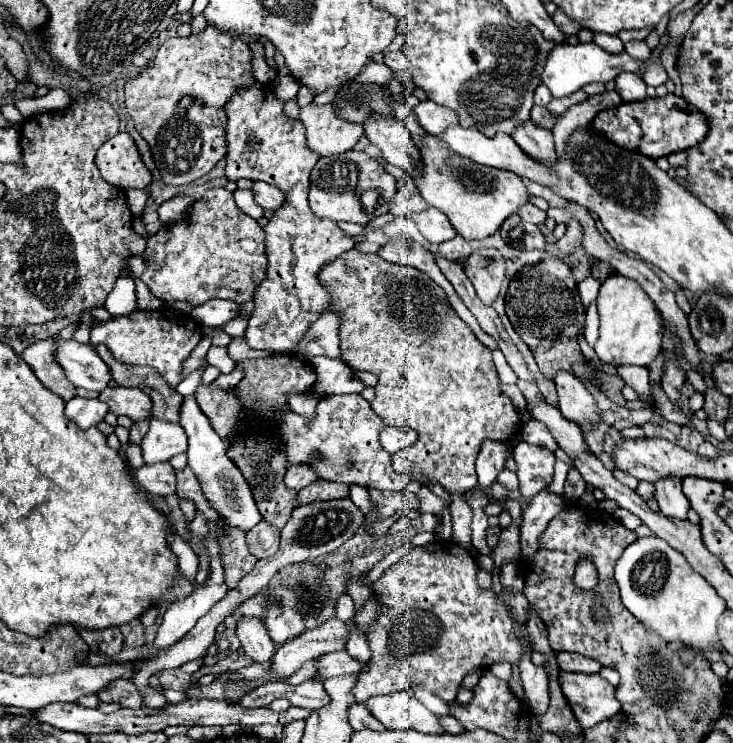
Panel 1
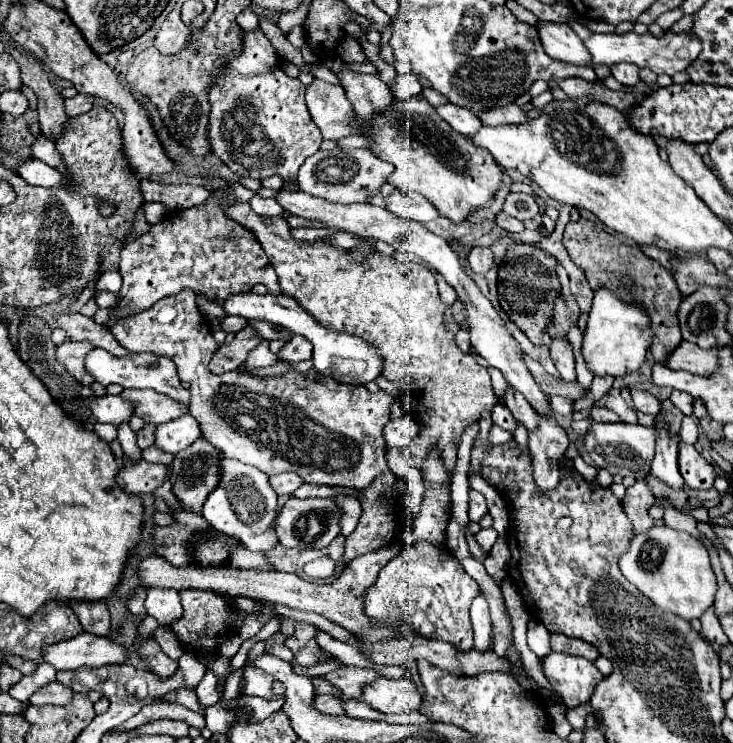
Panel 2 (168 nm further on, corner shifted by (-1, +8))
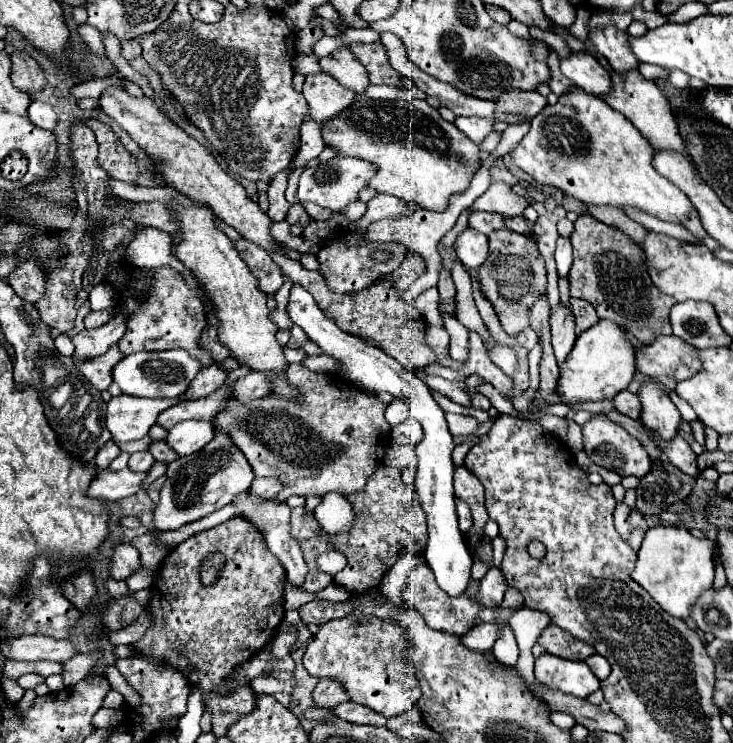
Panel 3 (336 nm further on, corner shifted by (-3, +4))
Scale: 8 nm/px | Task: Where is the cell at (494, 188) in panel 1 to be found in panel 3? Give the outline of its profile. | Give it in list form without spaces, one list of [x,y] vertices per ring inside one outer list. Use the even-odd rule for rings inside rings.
[[[355,98],[355,102],[343,110],[339,116],[329,120],[323,128],[323,140],[329,146],[339,150],[339,156],[355,156],[377,164],[377,174],[369,182],[371,188],[381,194],[391,194],[403,198],[409,204],[419,204],[425,210],[443,212],[449,206],[449,198],[453,194],[465,192],[469,182],[481,168],[479,146],[465,138],[461,130],[457,130],[451,122],[443,120],[439,112],[429,106],[425,100],[371,100],[371,98]]]

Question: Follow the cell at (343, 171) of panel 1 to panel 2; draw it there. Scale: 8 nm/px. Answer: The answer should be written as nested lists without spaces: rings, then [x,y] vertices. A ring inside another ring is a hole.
[[[357,148],[357,150],[319,150],[303,166],[299,168],[297,182],[299,190],[317,198],[323,198],[327,202],[335,204],[355,204],[355,202],[367,202],[369,196],[377,194],[379,188],[385,184],[385,178],[393,172],[393,166],[379,160],[371,150]]]

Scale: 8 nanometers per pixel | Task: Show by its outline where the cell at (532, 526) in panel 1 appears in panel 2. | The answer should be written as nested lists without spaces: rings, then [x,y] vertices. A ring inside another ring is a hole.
[[[539,416],[539,426],[529,430],[529,450],[533,456],[533,476],[541,490],[551,490],[559,484],[559,458],[567,446],[567,432],[555,418]]]

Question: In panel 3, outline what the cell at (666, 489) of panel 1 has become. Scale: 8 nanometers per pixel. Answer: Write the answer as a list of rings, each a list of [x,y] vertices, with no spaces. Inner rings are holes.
[[[651,382],[643,384],[637,396],[641,396],[641,422],[647,426],[647,430],[657,434],[663,442],[673,440],[677,436],[681,416],[669,394],[659,384]]]

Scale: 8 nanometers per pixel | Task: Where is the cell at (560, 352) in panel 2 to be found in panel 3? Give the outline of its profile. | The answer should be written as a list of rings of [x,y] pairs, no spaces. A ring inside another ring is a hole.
[[[557,308],[551,314],[551,338],[553,338],[553,350],[555,350],[555,358],[557,364],[561,366],[565,362],[565,358],[569,356],[569,352],[573,350],[573,344],[577,340],[575,334],[575,322],[573,322],[573,314],[565,308]]]

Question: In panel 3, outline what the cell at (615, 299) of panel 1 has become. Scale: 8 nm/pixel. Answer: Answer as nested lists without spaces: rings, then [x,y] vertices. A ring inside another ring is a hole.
[[[599,320],[595,326],[579,334],[569,358],[561,366],[561,380],[557,392],[567,398],[567,402],[585,402],[585,400],[605,400],[605,398],[615,398],[617,392],[625,390],[629,382],[635,376],[635,348],[627,336],[627,330],[617,326],[615,322],[609,320]]]

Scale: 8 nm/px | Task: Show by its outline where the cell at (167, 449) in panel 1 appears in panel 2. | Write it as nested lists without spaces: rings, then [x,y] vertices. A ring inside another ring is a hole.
[[[185,414],[183,418],[159,424],[155,438],[157,438],[155,440],[157,448],[177,454],[177,452],[185,450],[187,446],[191,446],[191,442],[201,438],[199,422],[195,422],[195,418],[191,414]]]

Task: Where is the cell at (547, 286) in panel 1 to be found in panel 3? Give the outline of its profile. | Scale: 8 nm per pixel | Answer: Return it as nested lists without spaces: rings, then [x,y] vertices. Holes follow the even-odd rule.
[[[497,230],[489,234],[489,244],[489,256],[479,270],[481,292],[491,300],[505,332],[517,336],[529,328],[529,310],[547,292],[545,260],[531,238],[513,230]]]

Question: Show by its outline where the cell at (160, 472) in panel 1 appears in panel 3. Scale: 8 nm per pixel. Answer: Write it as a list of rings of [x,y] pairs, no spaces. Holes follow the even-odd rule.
[[[123,468],[117,472],[101,470],[101,474],[91,482],[87,494],[91,498],[115,502],[115,500],[121,500],[121,498],[135,494],[137,488],[143,486],[145,478],[147,478],[145,472],[133,472],[131,468]]]

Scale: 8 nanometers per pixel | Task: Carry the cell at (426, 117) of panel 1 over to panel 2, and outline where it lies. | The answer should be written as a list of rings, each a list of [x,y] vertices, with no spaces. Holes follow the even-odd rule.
[[[455,104],[439,106],[439,108],[437,108],[437,114],[439,114],[451,128],[455,128],[457,132],[461,132],[461,134],[465,134],[465,136],[471,136],[471,134],[475,134],[475,132],[481,128],[479,118],[477,118],[471,110],[461,108],[461,106],[455,106]]]

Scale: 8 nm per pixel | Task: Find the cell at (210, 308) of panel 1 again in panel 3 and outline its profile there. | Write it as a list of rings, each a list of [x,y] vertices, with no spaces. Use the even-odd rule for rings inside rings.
[[[299,284],[291,288],[291,296],[287,302],[287,314],[297,324],[303,328],[303,332],[323,350],[325,356],[331,356],[337,362],[337,374],[353,382],[365,392],[389,392],[393,396],[403,398],[411,406],[411,416],[421,422],[423,426],[423,440],[417,446],[417,458],[419,458],[419,472],[417,472],[417,494],[421,500],[421,506],[427,514],[427,528],[429,528],[429,538],[425,546],[425,560],[431,566],[437,584],[451,596],[459,596],[467,590],[469,586],[469,576],[471,576],[471,564],[473,558],[465,546],[463,534],[459,530],[459,520],[455,512],[455,492],[453,492],[453,458],[451,452],[455,448],[453,436],[449,434],[445,412],[441,406],[435,402],[431,390],[423,380],[419,380],[411,370],[405,370],[395,358],[385,354],[383,350],[369,346],[365,340],[343,332],[331,318],[327,318],[313,296]]]

